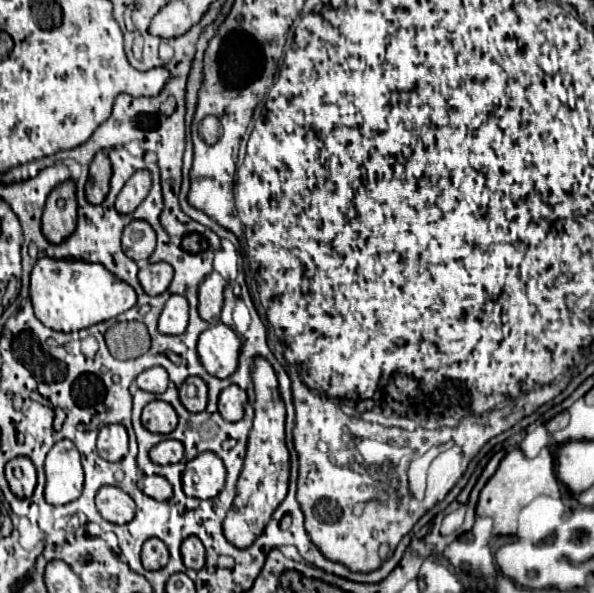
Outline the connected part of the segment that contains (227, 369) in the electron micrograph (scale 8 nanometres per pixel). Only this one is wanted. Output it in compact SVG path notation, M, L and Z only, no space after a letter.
M217 324L201 332L197 342L197 352L201 364L211 376L229 378L239 366L241 346L243 340L233 328L225 324Z

